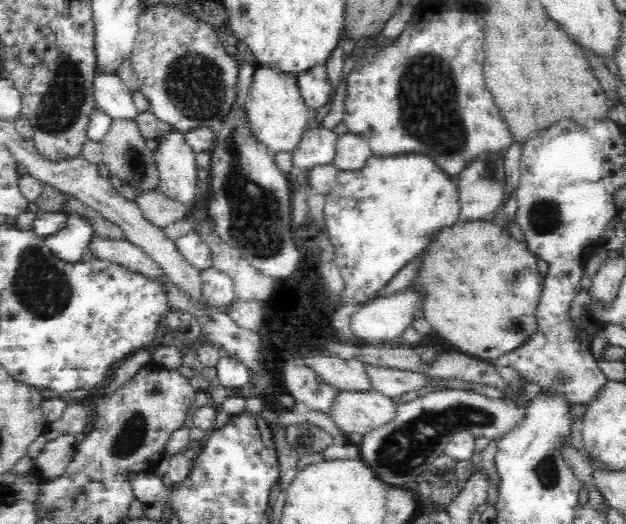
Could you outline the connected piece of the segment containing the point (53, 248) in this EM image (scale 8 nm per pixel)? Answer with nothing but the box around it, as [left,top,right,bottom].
[44,212,97,263]

